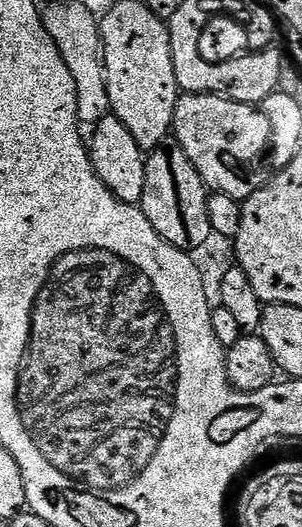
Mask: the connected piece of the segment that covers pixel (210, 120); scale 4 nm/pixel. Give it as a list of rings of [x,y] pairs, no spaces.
[[[182,93],[175,104],[175,120],[171,131],[172,137],[187,152],[187,160],[195,164],[195,172],[210,191],[226,194],[238,200],[249,198],[267,181],[267,174],[261,171],[257,161],[262,161],[269,148],[271,128],[267,128],[267,116],[256,106],[247,102],[236,102],[220,94],[187,94]]]

